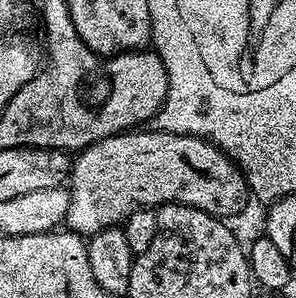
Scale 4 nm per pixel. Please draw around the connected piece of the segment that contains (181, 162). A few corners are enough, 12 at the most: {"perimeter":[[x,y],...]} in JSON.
{"perimeter":[[129,130],[75,153],[71,231],[140,208],[236,216],[240,165],[200,136]]}

